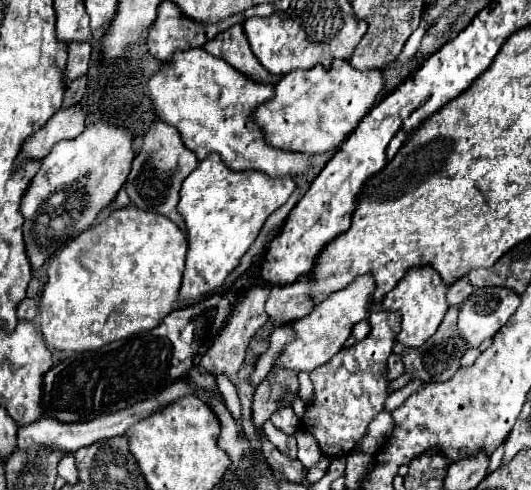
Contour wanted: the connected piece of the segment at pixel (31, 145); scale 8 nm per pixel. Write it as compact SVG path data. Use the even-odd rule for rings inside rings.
M81 104L61 108L49 122L23 144L23 158L45 158L61 140L73 140L85 130L85 110Z

